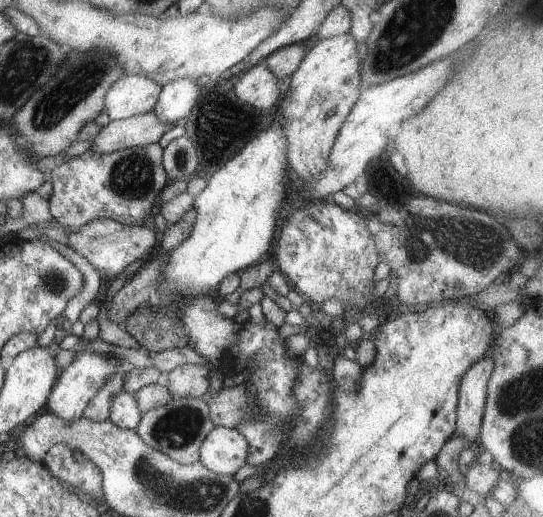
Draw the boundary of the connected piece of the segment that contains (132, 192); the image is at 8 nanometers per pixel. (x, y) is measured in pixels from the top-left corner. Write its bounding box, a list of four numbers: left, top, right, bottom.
[48,143,167,230]

